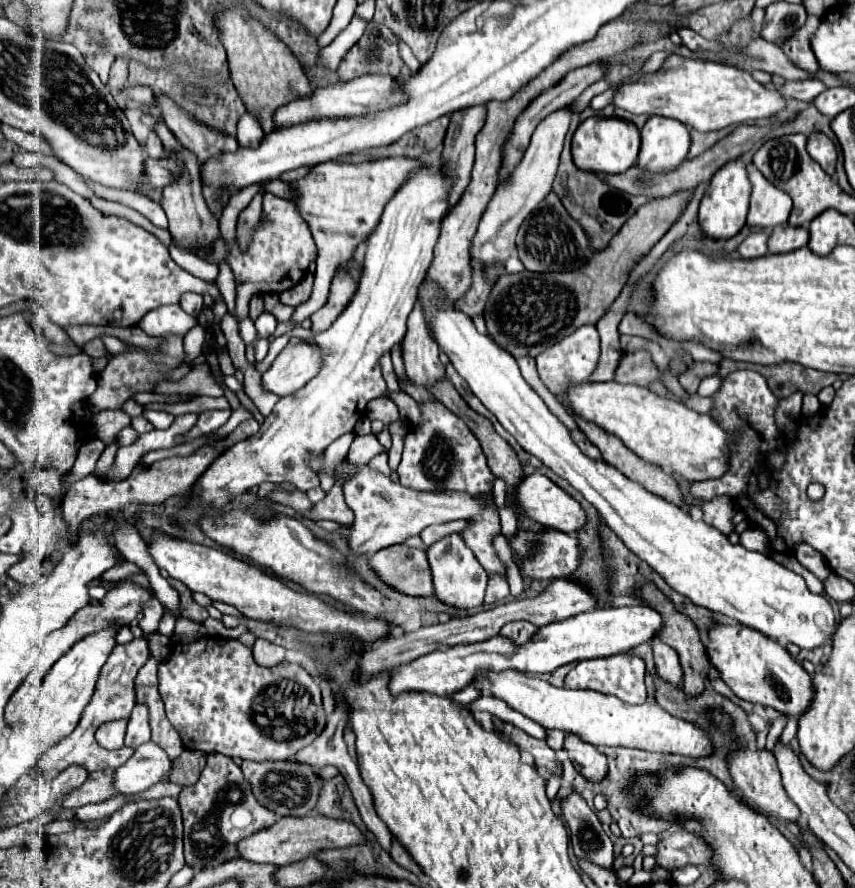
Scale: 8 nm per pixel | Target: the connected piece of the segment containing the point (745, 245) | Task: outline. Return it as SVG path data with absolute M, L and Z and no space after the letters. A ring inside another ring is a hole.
M753 232L753 234L749 234L749 236L737 246L739 256L745 258L745 260L753 260L753 258L765 256L765 254L767 254L767 238L769 238L767 232Z

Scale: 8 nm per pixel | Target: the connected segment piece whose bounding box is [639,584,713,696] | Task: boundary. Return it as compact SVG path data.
M653 584L641 586L639 594L641 594L641 598L643 598L647 604L651 604L651 606L663 616L663 630L659 632L659 638L661 638L665 644L669 644L671 648L675 648L675 652L677 652L679 658L681 658L681 666L683 666L683 672L685 672L685 678L683 678L683 690L685 690L685 694L689 694L689 696L699 696L699 694L705 690L705 680L707 680L709 670L711 670L713 666L711 666L711 662L709 662L709 658L707 658L705 644L701 642L701 636L699 636L699 632L697 632L695 624L693 624L687 616L679 614L679 612L673 608L673 604L671 604Z

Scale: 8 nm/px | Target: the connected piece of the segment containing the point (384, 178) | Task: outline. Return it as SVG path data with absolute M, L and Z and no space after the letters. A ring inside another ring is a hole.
M383 158L363 164L325 162L311 168L311 172L305 178L291 182L291 186L295 186L297 190L293 202L301 212L301 216L307 220L317 246L317 270L313 294L307 302L295 308L291 316L293 324L299 326L305 318L309 318L315 310L319 310L327 302L329 284L337 268L349 258L353 258L357 246L365 242L379 224L385 204L407 182L409 174L421 166L423 164L413 158Z

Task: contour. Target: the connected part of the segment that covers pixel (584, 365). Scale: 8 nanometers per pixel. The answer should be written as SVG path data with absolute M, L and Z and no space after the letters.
M581 326L579 330L575 330L571 336L555 342L555 346L543 350L543 354L539 354L535 358L537 364L537 372L541 382L549 388L549 392L559 394L559 390L563 390L563 386L567 386L567 382L585 382L597 368L599 364L599 332L595 326Z

